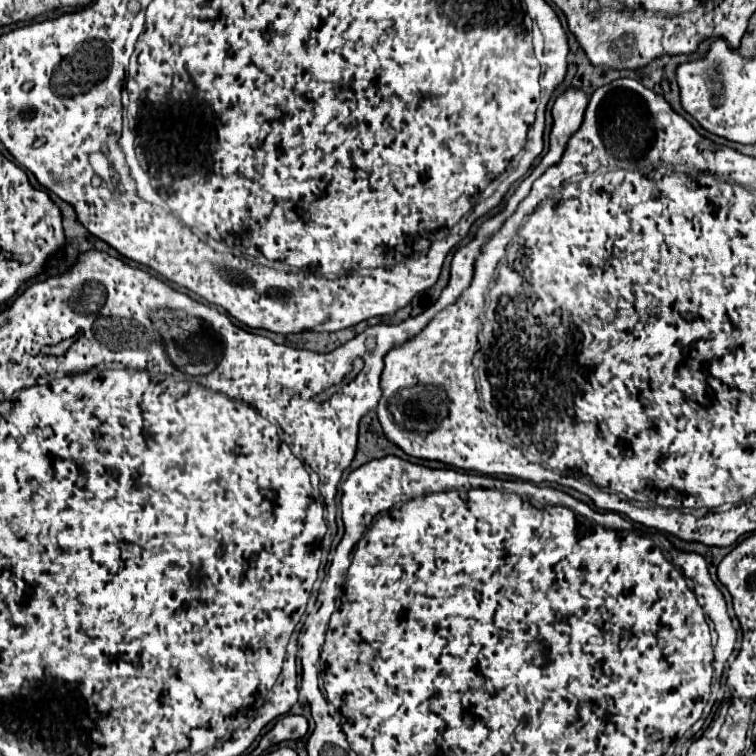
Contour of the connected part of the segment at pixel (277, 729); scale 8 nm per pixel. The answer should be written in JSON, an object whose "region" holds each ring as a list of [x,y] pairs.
{"region":[[[286,715],[278,719],[278,723],[262,737],[260,749],[268,749],[272,745],[284,743],[284,741],[296,741],[302,739],[308,731],[308,721],[302,715]]]}

